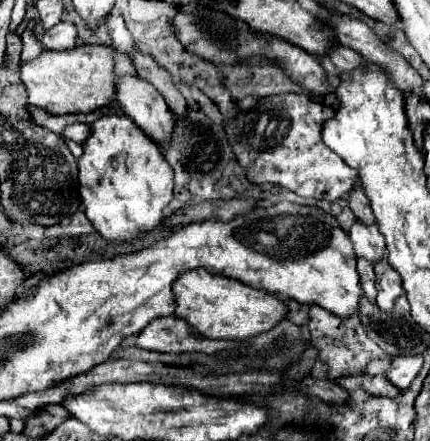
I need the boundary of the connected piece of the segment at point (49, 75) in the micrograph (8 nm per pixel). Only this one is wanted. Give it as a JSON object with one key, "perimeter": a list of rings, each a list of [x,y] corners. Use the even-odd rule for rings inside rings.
{"perimeter":[[[85,44],[73,50],[45,50],[39,58],[21,66],[21,80],[27,86],[29,102],[45,108],[49,114],[95,112],[115,100],[117,78],[111,46]]]}

